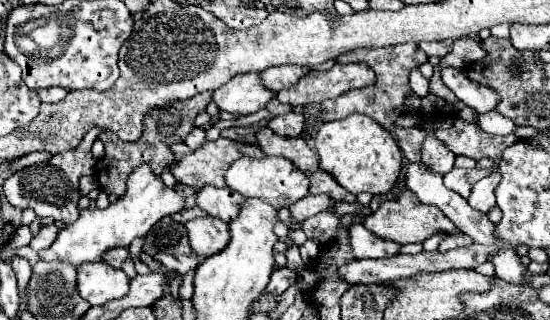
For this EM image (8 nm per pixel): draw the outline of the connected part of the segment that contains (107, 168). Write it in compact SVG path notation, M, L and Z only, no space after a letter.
M202 93L202 95L196 95L194 99L188 99L188 101L178 101L170 107L164 107L164 109L154 109L150 111L146 117L144 117L144 135L134 141L134 143L126 143L126 141L120 141L114 133L108 133L108 131L102 131L98 135L98 139L104 143L106 147L106 155L96 163L96 177L98 177L98 185L100 189L104 189L108 195L114 193L118 197L122 197L126 193L126 179L128 175L140 167L140 165L150 165L154 175L162 175L162 171L174 163L174 155L170 153L170 145L178 142L182 142L183 139L178 136L176 131L180 131L180 127L186 127L186 131L192 131L194 129L194 117L204 111L204 107L210 103L212 95L210 93Z

